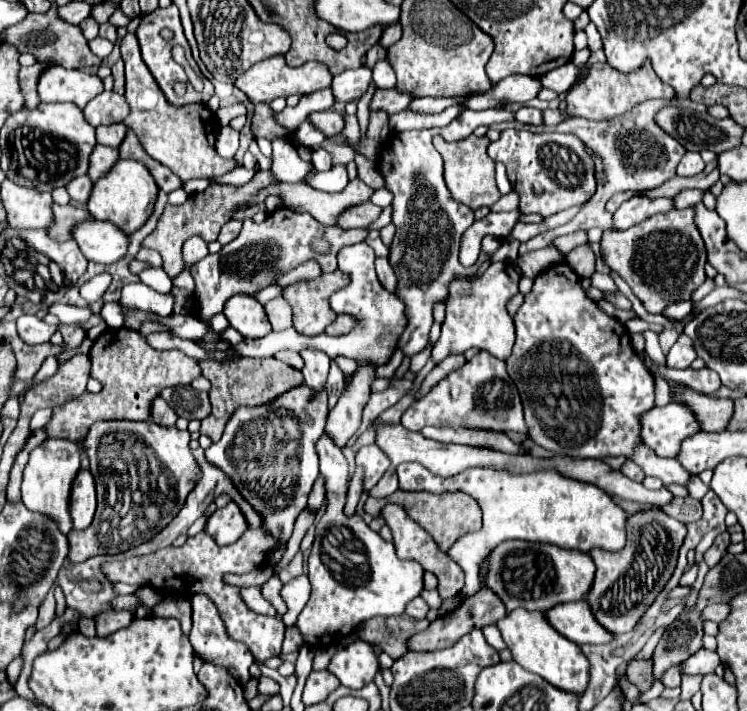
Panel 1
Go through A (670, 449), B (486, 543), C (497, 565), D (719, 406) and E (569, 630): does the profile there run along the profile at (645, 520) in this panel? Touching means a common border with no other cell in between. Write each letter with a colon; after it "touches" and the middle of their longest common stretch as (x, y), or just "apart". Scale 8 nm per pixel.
A: apart
B: touches (616, 550)
C: touches (594, 575)
D: apart
E: touches (598, 620)

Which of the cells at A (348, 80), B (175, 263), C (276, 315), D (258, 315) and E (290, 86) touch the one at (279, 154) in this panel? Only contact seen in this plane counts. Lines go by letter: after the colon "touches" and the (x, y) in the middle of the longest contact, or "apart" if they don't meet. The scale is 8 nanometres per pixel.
A: apart
B: touches (274, 176)
C: apart
D: apart
E: apart

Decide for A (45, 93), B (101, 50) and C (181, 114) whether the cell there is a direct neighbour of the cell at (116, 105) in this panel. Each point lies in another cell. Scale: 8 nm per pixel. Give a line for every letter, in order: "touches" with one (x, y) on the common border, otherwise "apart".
A: touches (93, 99)
B: apart
C: touches (129, 107)

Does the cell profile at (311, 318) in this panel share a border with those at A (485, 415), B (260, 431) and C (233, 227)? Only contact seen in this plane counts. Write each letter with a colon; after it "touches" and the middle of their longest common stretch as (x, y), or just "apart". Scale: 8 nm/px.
A: apart
B: apart
C: apart

